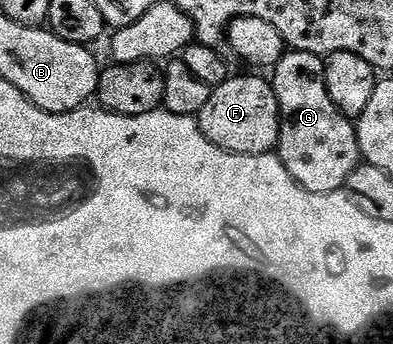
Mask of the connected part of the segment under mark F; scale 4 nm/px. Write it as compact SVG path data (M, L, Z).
M237 75L230 76L228 81L224 81L219 87L212 89L213 94L211 99L207 99L207 103L203 106L203 111L197 114L197 126L203 131L203 135L211 143L215 143L215 147L226 149L228 153L238 153L239 155L263 155L264 153L272 153L276 150L279 143L279 127L281 126L281 116L279 115L279 103L275 99L275 91L273 90L272 80L263 78L261 75L253 75L257 77L237 77Z

